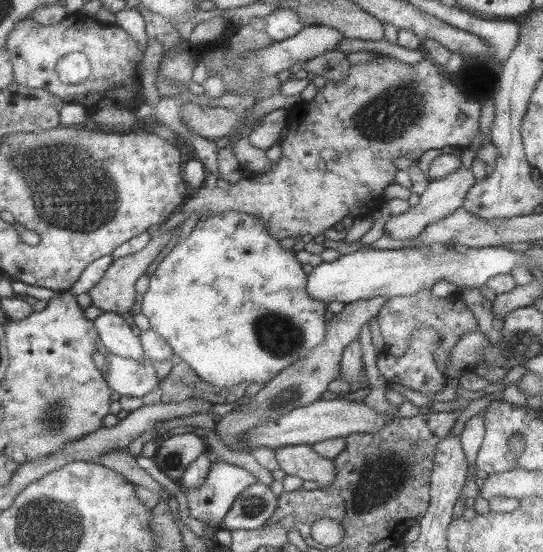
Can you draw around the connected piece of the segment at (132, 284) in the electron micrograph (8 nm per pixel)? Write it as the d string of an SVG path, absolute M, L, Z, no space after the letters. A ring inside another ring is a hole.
M176 228L165 234L156 233L151 241L148 242L148 247L144 249L144 251L115 260L109 267L102 281L91 289L90 295L92 297L92 305L106 312L116 312L123 316L127 313L132 313L132 311L134 311L134 305L136 305L136 301L138 301L139 294L138 291L136 291L136 289L138 289L138 281L140 281L141 277L146 275L148 266L154 262L154 259L156 259L160 251L168 243L171 232L175 229Z

